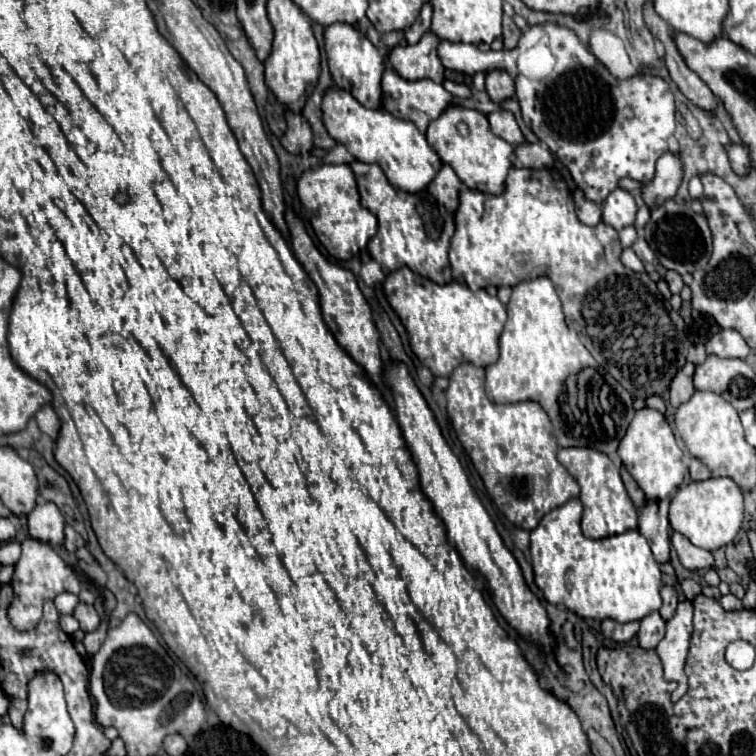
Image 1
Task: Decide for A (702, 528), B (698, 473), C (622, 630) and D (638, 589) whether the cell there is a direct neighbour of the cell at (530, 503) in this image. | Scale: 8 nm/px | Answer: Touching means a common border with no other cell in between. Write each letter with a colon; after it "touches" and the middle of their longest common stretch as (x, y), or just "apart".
A: apart
B: apart
C: apart
D: touches (552, 509)

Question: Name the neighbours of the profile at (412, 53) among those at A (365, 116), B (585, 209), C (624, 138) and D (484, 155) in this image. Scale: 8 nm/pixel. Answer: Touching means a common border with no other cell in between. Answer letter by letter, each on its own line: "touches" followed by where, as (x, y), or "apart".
A: apart
B: apart
C: touches (439, 55)
D: apart

